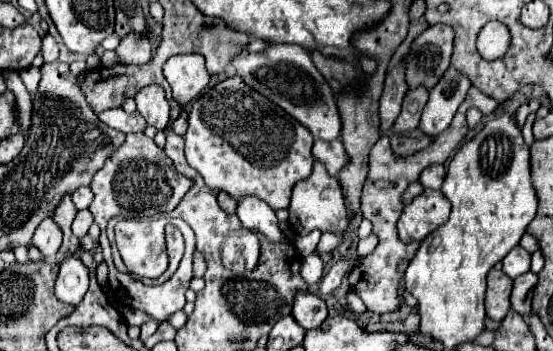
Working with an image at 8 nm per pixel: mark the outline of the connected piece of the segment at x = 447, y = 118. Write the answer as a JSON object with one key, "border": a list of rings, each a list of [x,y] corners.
{"border":[[[450,67],[438,81],[438,85],[430,91],[430,99],[422,111],[418,127],[422,127],[424,133],[430,137],[436,137],[446,131],[468,89],[470,81],[454,67]]]}

